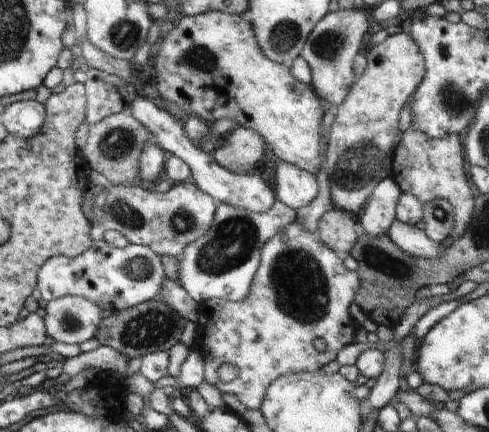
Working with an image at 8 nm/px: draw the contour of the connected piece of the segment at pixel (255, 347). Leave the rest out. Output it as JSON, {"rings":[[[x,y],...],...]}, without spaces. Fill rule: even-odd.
{"rings":[[[296,220],[291,222],[283,232],[275,234],[273,238],[269,238],[260,252],[260,263],[255,276],[253,277],[253,284],[251,284],[251,290],[249,290],[249,296],[242,300],[241,302],[233,302],[225,299],[213,297],[209,300],[206,300],[203,303],[199,304],[200,318],[196,320],[196,329],[195,329],[195,350],[197,350],[201,355],[204,362],[204,381],[209,382],[213,386],[217,386],[222,393],[232,393],[237,396],[238,400],[245,404],[246,408],[260,408],[261,402],[264,400],[264,395],[267,393],[269,387],[272,386],[272,383],[276,379],[279,379],[280,376],[285,376],[288,374],[299,374],[300,372],[315,372],[319,371],[320,368],[323,368],[325,364],[339,358],[339,353],[341,352],[344,346],[347,344],[355,344],[357,338],[355,338],[355,322],[351,320],[349,316],[349,306],[353,302],[353,298],[356,298],[357,291],[359,288],[359,274],[356,271],[348,269],[344,262],[343,256],[336,253],[330,249],[327,245],[322,244],[320,238],[316,234],[311,234],[308,231],[305,231],[301,224]],[[315,338],[324,338],[325,339],[325,350],[319,352],[313,346],[313,340]],[[223,364],[233,364],[239,368],[239,374],[235,380],[231,382],[224,382],[219,378],[217,370],[223,366]]]}

